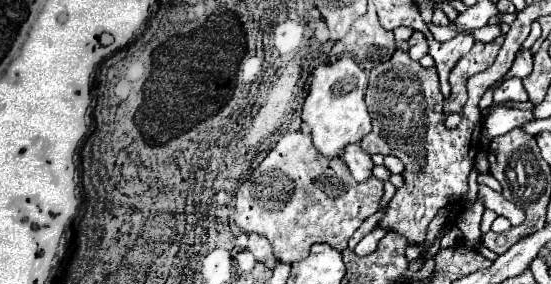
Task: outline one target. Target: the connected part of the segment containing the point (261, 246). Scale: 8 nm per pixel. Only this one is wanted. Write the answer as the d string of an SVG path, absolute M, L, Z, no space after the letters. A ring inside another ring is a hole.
M249 234L249 246L247 246L249 252L253 252L253 256L267 264L269 268L275 268L279 264L279 260L275 260L275 254L271 252L271 244L267 244L267 240L259 234Z

